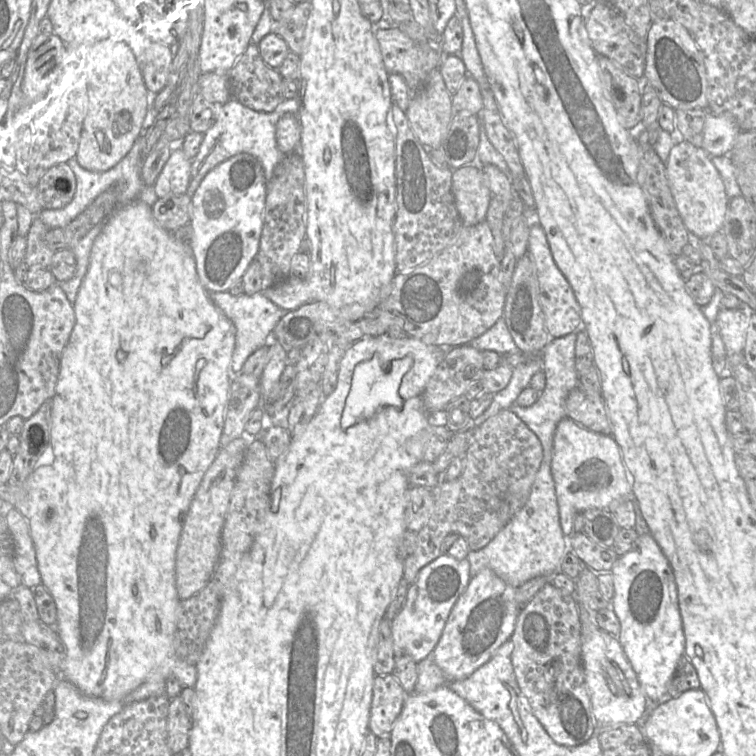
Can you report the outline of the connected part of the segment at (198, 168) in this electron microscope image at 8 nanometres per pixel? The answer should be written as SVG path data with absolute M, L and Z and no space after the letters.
M234 98L223 104L213 103L213 105L214 111L212 113L215 115L215 122L203 134L199 151L196 157L191 160L191 179L186 194L192 196L210 170L239 153L254 156L262 166L265 181L270 180L276 167L285 156L277 148L276 124L284 114L297 115L297 99L284 99L272 112L252 110Z

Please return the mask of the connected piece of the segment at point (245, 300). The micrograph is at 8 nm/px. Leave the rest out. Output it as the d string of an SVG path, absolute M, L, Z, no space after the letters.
M210 291L209 297L235 326L235 346L232 353L230 370L232 374L237 374L241 372L243 364L249 356L268 343L277 322L285 312L261 292L252 295L244 293L241 295L232 295L228 291Z

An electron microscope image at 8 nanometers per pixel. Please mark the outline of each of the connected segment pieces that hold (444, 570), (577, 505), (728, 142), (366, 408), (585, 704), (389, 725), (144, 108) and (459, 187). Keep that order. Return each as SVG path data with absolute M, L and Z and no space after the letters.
M444 554L418 572L415 581L408 587L403 608L390 620L396 658L408 656L416 663L420 663L434 651L453 606L471 579L470 563L467 558L459 560Z
M568 416L558 423L554 434L551 472L565 536L574 533L573 523L577 514L589 509L607 508L622 497L633 497L631 478L613 436L588 430Z
M707 111L699 140L693 142L698 143L711 158L728 155L740 132L741 129L732 116L714 115Z
M405 356L400 359L395 359L390 362L389 371L385 371L383 365L386 362L380 362L378 358L372 358L357 364L353 371L352 383L350 393L346 399L346 404L341 416L341 425L344 428L352 426L356 422L368 419L372 417L379 407L390 406L400 407L402 405L402 399L399 395L400 382L404 374L411 368L413 365L413 359L410 356Z
M546 584L520 610L511 637L516 681L533 715L557 744L574 747L596 732L582 665L581 620L574 596Z
M393 674L375 675L369 711L369 732L378 738L390 736L405 700L406 692Z
M106 39L89 47L84 69L87 113L80 130L77 161L90 169L106 169L131 149L150 109L150 93L139 62L123 40Z
M476 165L454 169L452 193L463 226L474 226L485 220L492 193L481 169Z

